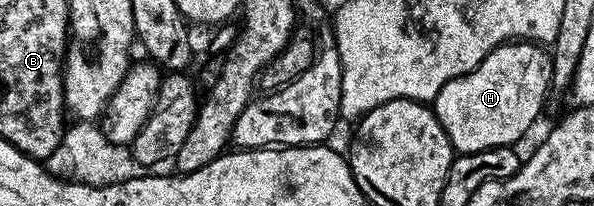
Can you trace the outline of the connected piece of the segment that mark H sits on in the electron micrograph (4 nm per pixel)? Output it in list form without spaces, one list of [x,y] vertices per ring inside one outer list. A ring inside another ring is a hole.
[[[521,39],[497,45],[470,73],[440,87],[432,108],[455,154],[475,153],[501,145],[517,146],[518,140],[542,113],[546,92],[551,92],[552,57],[541,44]]]

